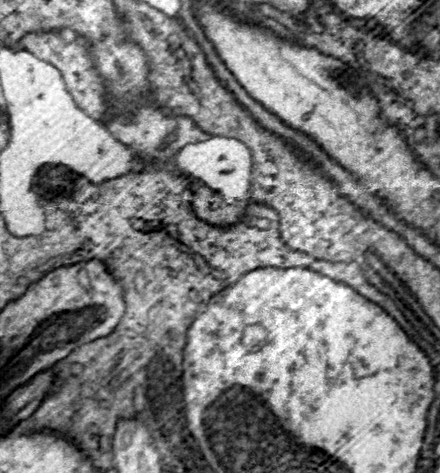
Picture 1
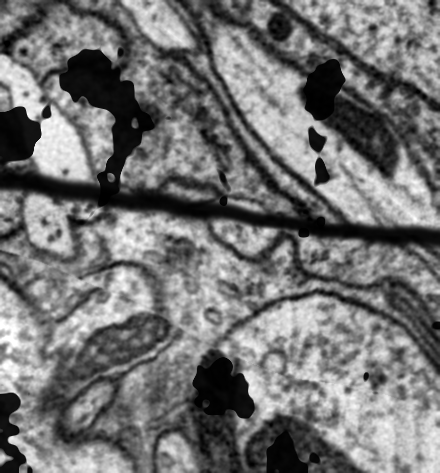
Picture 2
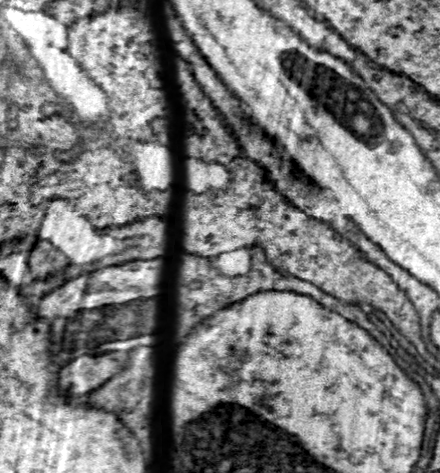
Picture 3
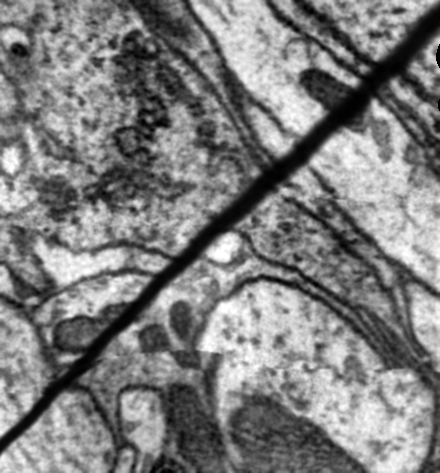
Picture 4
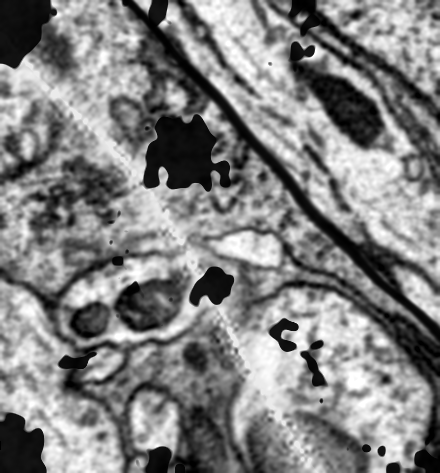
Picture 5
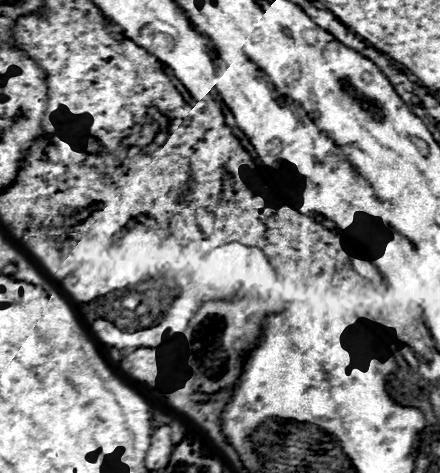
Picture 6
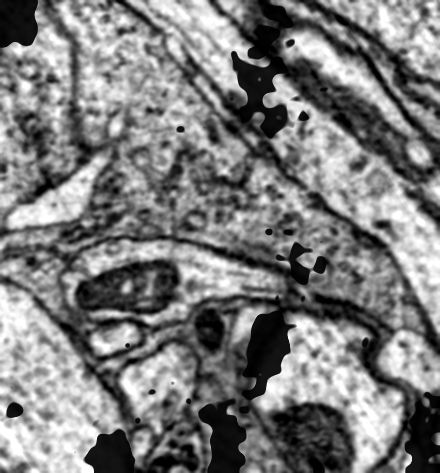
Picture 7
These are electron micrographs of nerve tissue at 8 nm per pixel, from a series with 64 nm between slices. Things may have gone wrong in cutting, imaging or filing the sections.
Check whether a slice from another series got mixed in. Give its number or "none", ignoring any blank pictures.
none

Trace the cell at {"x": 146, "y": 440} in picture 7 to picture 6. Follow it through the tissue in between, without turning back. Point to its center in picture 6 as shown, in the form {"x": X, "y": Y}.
{"x": 159, "y": 455}

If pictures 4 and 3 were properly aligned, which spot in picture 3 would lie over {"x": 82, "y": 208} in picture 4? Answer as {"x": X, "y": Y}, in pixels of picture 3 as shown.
{"x": 109, "y": 193}

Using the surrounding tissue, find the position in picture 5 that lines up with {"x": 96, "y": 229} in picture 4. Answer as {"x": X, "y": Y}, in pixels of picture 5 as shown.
{"x": 113, "y": 211}

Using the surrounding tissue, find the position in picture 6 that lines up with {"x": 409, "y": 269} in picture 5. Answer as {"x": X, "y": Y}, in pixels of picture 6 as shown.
{"x": 414, "y": 264}

